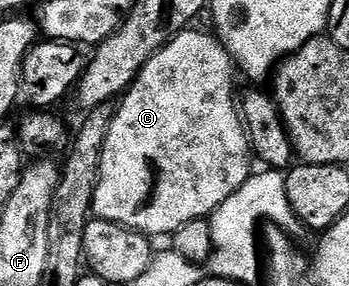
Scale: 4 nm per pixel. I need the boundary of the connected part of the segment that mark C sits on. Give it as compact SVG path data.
M189 28L181 34L177 34L167 44L153 56L142 68L139 76L132 81L126 93L119 99L115 107L112 123L106 132L106 140L102 148L102 164L100 165L100 175L98 184L94 192L92 201L92 214L102 220L110 220L119 226L125 226L131 230L137 230L139 234L157 236L164 234L170 236L182 224L190 224L190 220L199 218L208 218L220 206L225 205L246 184L246 180L253 173L254 155L252 152L252 143L248 136L248 131L244 129L244 119L240 117L238 109L237 91L232 91L232 70L234 74L234 63L228 54L228 49L220 43L220 39L211 33L203 34L197 28Z

